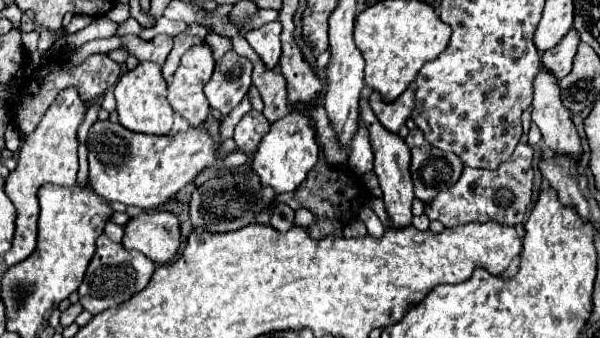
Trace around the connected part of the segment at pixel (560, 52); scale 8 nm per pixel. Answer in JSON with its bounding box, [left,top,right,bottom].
[542,28,580,78]

